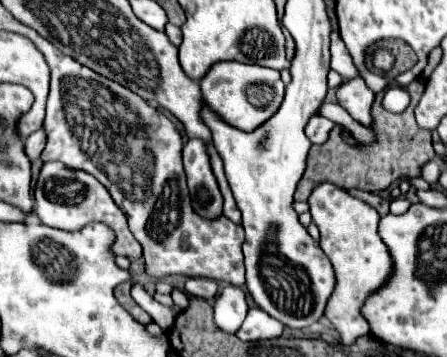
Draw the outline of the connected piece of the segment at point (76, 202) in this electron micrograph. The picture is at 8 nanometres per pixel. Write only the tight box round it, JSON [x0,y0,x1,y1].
[34,162,142,258]

